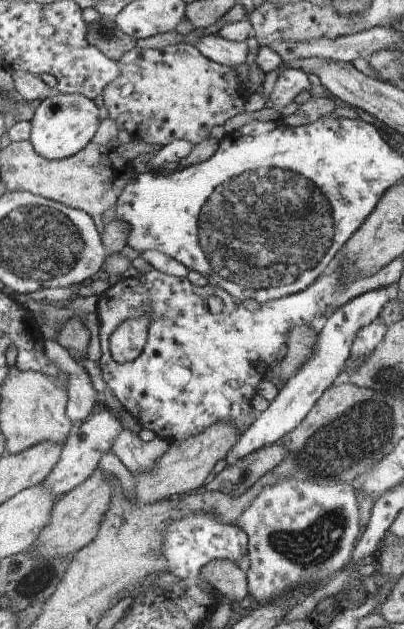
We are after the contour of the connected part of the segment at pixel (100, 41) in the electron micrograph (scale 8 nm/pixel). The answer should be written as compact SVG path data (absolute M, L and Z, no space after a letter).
M101 18L88 24L87 38L91 45L116 62L120 61L126 52L137 47L137 40L120 31L112 19Z

